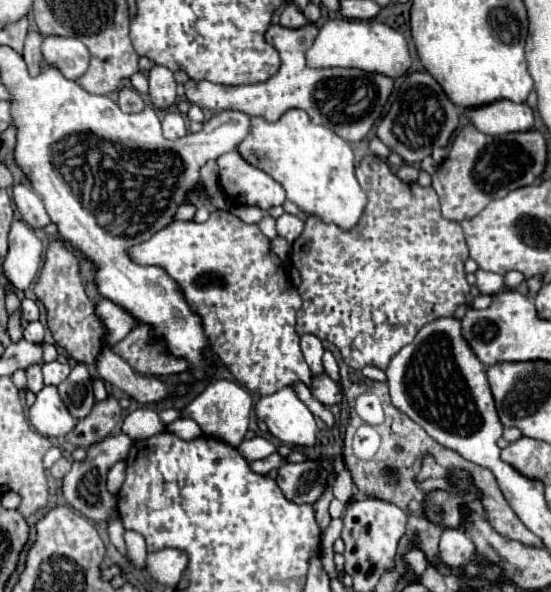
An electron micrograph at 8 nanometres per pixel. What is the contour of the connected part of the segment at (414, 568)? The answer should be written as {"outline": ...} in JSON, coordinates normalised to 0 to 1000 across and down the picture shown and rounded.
{"outline":[[[746,929],[735,946],[742,953],[742,970],[757,970],[760,973],[779,956],[779,949],[775,949],[775,943],[771,943],[771,936],[764,929]]]}

